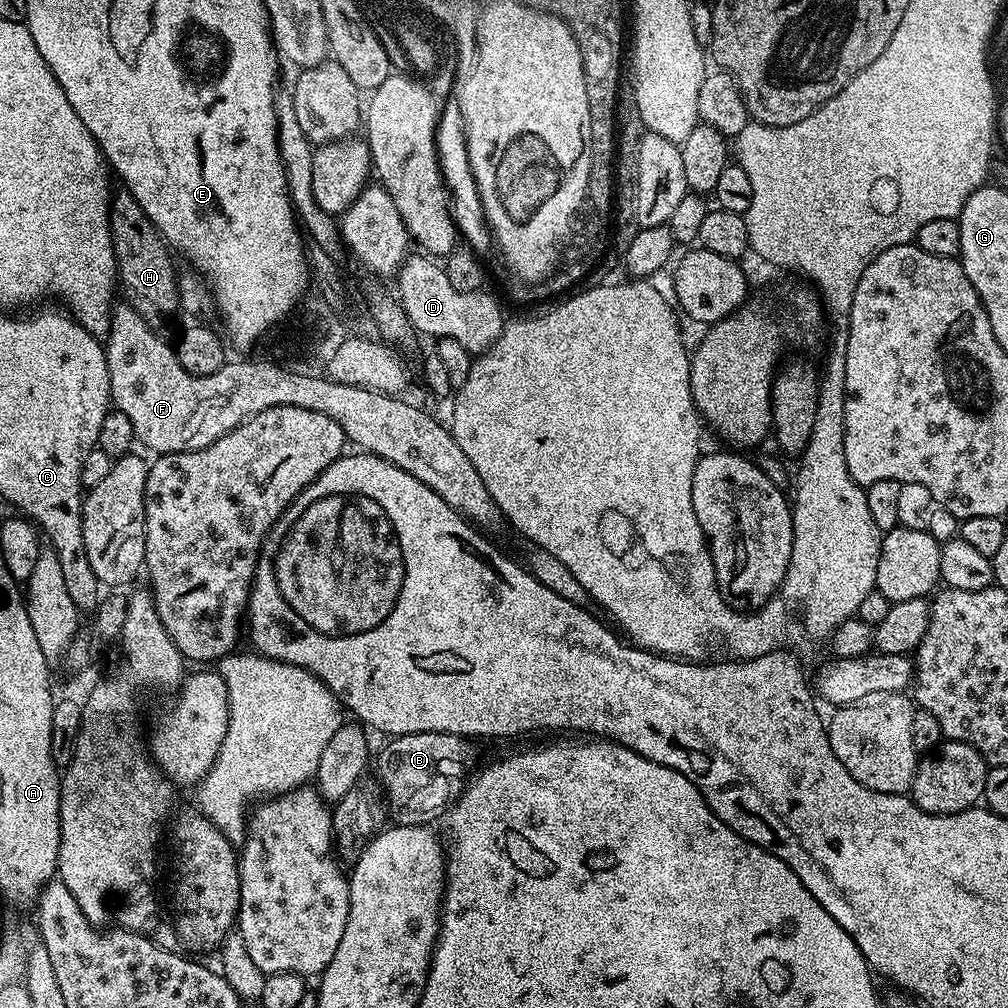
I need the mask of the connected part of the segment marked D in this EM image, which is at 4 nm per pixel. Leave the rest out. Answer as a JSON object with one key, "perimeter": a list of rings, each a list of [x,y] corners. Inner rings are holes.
{"perimeter":[[[412,254],[400,267],[394,283],[400,287],[398,299],[404,308],[404,313],[408,316],[408,321],[412,323],[413,329],[417,333],[425,332],[431,338],[454,338],[454,342],[462,342],[466,350],[473,354],[487,352],[488,348],[500,336],[500,331],[504,329],[506,315],[500,309],[500,304],[492,296],[487,296],[487,291],[479,292],[459,292],[454,290],[450,278],[446,278],[443,267],[435,259],[424,254]]]}

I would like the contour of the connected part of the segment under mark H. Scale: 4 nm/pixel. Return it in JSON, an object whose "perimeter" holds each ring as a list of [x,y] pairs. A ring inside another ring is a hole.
{"perimeter":[[[126,190],[117,191],[113,195],[110,230],[118,284],[122,292],[124,288],[123,299],[151,326],[159,326],[163,320],[177,315],[180,312],[180,281],[176,264],[172,261],[173,253],[154,222],[150,222],[146,210],[142,210],[142,206],[138,206],[138,202]]]}

